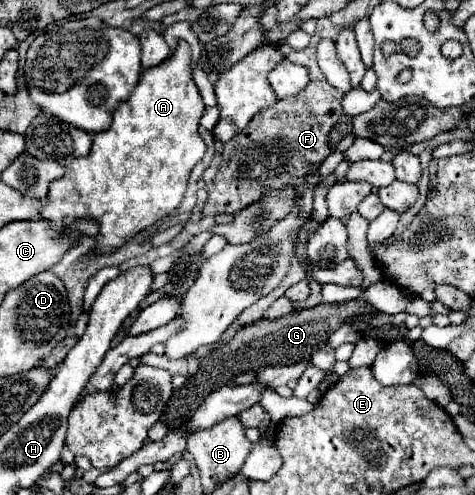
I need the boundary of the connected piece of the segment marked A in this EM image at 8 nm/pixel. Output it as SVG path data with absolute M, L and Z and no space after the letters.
M179 41L177 49L161 65L145 69L133 95L125 103L119 103L113 113L113 123L109 131L99 131L93 135L91 155L69 163L65 175L49 185L47 207L41 211L41 217L53 221L53 227L59 231L73 231L71 221L75 217L93 217L101 231L97 235L95 251L107 253L115 247L121 247L139 231L151 227L171 211L179 207L185 197L187 181L191 169L205 155L205 143L199 135L199 119L205 113L205 103L193 81L191 69L191 49L187 41Z

